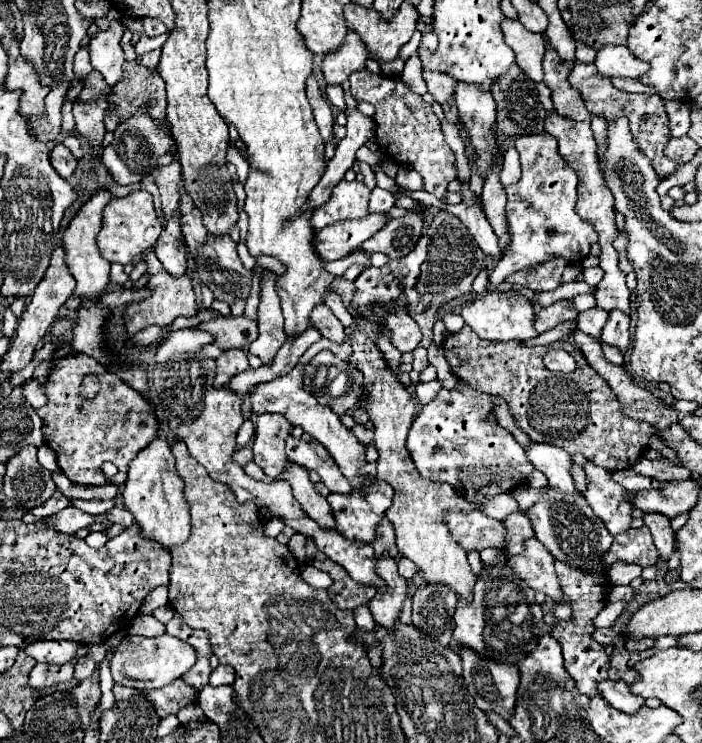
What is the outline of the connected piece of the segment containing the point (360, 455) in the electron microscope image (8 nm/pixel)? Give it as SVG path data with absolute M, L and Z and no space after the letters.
M322 338L317 343L314 343L309 347L309 349L304 353L304 355L299 360L299 365L287 373L287 375L281 375L279 379L273 379L269 383L259 383L251 395L251 405L253 405L253 413L261 415L261 413L279 413L283 417L289 419L291 425L299 425L303 427L305 433L309 433L315 441L319 441L337 461L337 465L341 467L343 475L351 481L351 485L355 489L361 489L365 483L363 483L363 475L359 475L359 469L363 465L367 465L365 461L365 445L361 445L355 435L351 433L351 429L345 429L339 421L339 415L335 415L329 407L323 407L317 403L317 399L309 393L303 391L303 367L308 363L317 353L323 349L330 350L340 359L346 361L351 353L351 346L349 343L338 344L332 341L329 341L327 338Z

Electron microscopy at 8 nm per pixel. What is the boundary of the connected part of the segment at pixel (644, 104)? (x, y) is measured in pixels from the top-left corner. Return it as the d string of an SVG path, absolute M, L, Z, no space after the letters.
M575 63L575 69L569 75L569 83L571 87L581 91L581 97L587 105L587 111L593 115L599 115L607 121L619 119L619 117L627 117L631 123L631 131L635 135L635 141L639 143L639 149L643 155L647 155L657 171L657 175L661 179L669 177L675 173L675 169L679 167L677 161L671 161L663 155L663 147L667 145L667 141L671 139L669 135L669 119L667 113L663 109L663 99L659 95L653 93L627 93L627 91L619 91L613 87L611 79L607 79L605 75L599 75L599 71L595 71L595 63Z

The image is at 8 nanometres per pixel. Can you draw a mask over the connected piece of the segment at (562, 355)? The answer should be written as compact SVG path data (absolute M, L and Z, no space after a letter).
M551 349L545 355L545 365L549 371L561 371L561 373L571 373L577 367L575 359L563 349Z

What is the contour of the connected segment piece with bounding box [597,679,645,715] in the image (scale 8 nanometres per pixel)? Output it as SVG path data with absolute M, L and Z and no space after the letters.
M605 679L601 683L597 683L599 687L599 695L615 709L625 711L629 715L633 715L635 711L639 711L639 707L643 705L643 697L637 697L629 691L629 685L623 681L613 681L613 679Z

